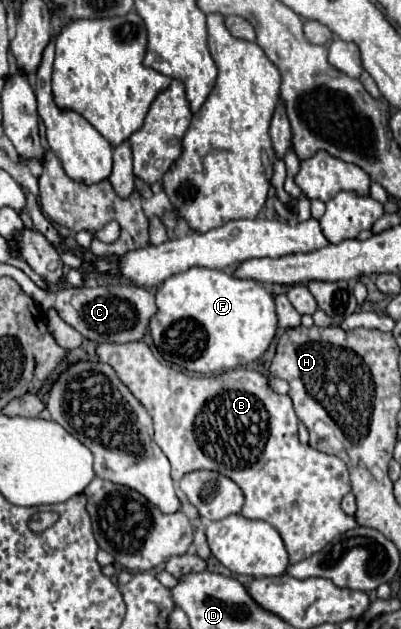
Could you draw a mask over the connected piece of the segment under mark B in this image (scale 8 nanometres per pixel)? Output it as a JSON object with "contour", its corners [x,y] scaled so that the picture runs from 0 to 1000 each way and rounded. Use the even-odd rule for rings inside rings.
{"contour":[[[354,542],[249,545],[239,552],[239,564],[254,577],[269,577],[289,590],[294,603],[329,622],[329,628],[379,663],[384,701],[429,739],[429,762],[449,765],[474,749],[519,746],[589,765],[613,790],[603,819],[618,825],[668,828],[678,838],[688,838],[713,866],[723,895],[768,889],[773,882],[803,876],[838,851],[893,835],[888,825],[863,819],[848,806],[853,790],[873,784],[863,736],[838,723],[788,717],[743,701],[743,663],[733,657],[728,634],[718,628],[683,625],[653,593],[574,587],[549,596],[474,599],[404,580]]]}

